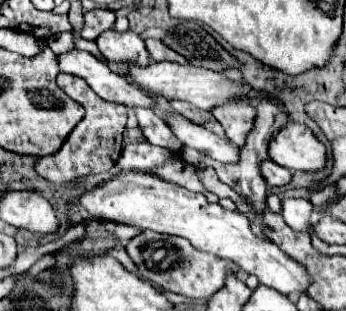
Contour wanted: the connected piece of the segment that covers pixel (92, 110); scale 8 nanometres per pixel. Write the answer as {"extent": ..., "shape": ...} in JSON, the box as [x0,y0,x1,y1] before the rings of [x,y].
{"extent":[35,73,127,181],"shape":[[[59,73],[57,85],[71,99],[81,103],[87,113],[81,119],[81,123],[69,133],[69,137],[65,139],[65,143],[61,145],[61,149],[57,153],[41,157],[41,163],[35,165],[37,173],[43,175],[45,179],[65,179],[65,181],[85,177],[85,175],[107,173],[121,155],[121,135],[123,135],[123,129],[127,123],[127,107],[121,103],[109,103],[109,101],[101,99],[97,93],[91,91],[91,87],[81,77],[75,77],[75,75]]]}

